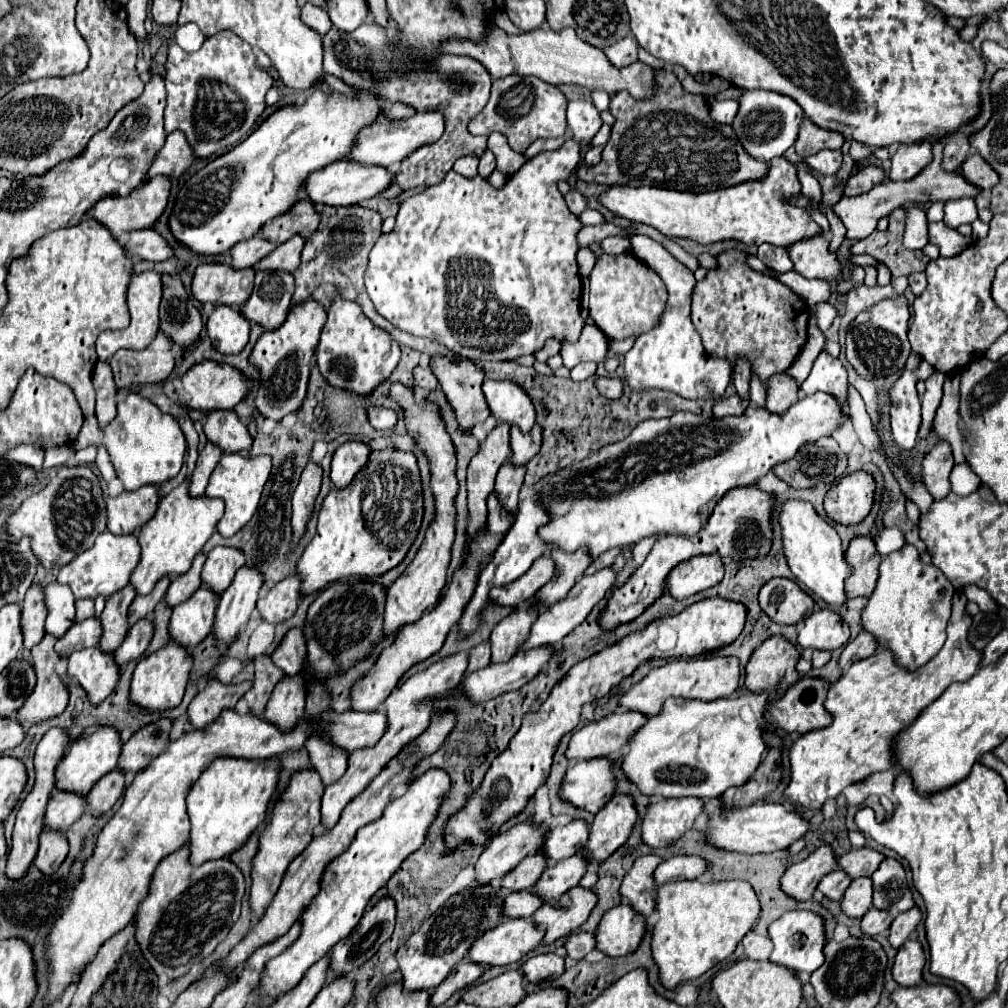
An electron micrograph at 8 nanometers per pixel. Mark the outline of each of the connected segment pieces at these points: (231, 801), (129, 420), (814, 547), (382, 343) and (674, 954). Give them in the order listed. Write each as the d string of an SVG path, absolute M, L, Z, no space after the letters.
M215 759L211 767L203 771L199 781L187 795L187 813L191 821L189 837L189 861L203 865L211 859L229 857L237 851L249 835L265 819L269 799L275 791L279 777L279 761L245 761L245 759Z
M129 393L127 399L117 405L117 417L105 429L97 427L97 419L85 419L75 447L83 449L89 445L107 447L117 479L123 483L125 491L137 491L143 485L161 485L173 479L183 465L187 449L177 419L173 415L161 413L149 399L143 399L137 393Z
M789 499L781 505L779 525L781 525L783 555L797 581L833 607L845 605L847 597L843 593L843 581L849 577L851 569L843 559L843 547L837 531L817 515L811 503L797 499Z
M337 293L331 299L331 307L327 309L327 323L321 331L321 339L315 351L315 363L327 379L327 385L343 391L357 393L361 397L369 397L383 381L387 381L401 359L399 345L387 331L375 327L353 301L343 299Z
M671 881L671 883L663 883L663 885L657 887L655 911L659 913L659 921L653 925L653 933L651 933L651 955L653 955L655 965L659 967L659 981L661 981L661 985L665 989L675 989L681 981L689 981L689 979L701 977L705 971L709 971L713 965L721 963L723 959L727 959L735 951L737 943L745 937L745 933L753 927L753 923L759 917L759 901L757 901L757 895L751 889L751 885L745 883L745 881L721 881L721 883L713 883L713 881L709 881L709 883L699 883L699 881Z

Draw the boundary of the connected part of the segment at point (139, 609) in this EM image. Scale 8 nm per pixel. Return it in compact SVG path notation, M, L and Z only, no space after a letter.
M167 579L167 581L159 581L159 583L155 585L155 591L153 591L151 595L143 595L143 597L137 595L135 601L133 601L131 607L129 607L129 625L135 625L137 621L141 621L141 619L145 619L147 615L151 615L153 609L155 609L155 605L163 599L167 587L169 587L169 579Z

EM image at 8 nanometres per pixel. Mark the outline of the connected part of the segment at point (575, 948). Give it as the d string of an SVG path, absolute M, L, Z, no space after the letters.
M571 933L565 941L565 949L567 949L567 957L569 959L583 959L591 949L595 949L595 935L593 933Z

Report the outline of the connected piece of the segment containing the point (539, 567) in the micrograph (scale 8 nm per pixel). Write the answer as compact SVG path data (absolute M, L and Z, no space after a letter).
M545 553L531 565L531 569L525 575L515 579L511 585L491 589L491 603L517 607L525 601L531 601L531 597L553 577L553 573L555 573L553 559L549 557L549 553Z

